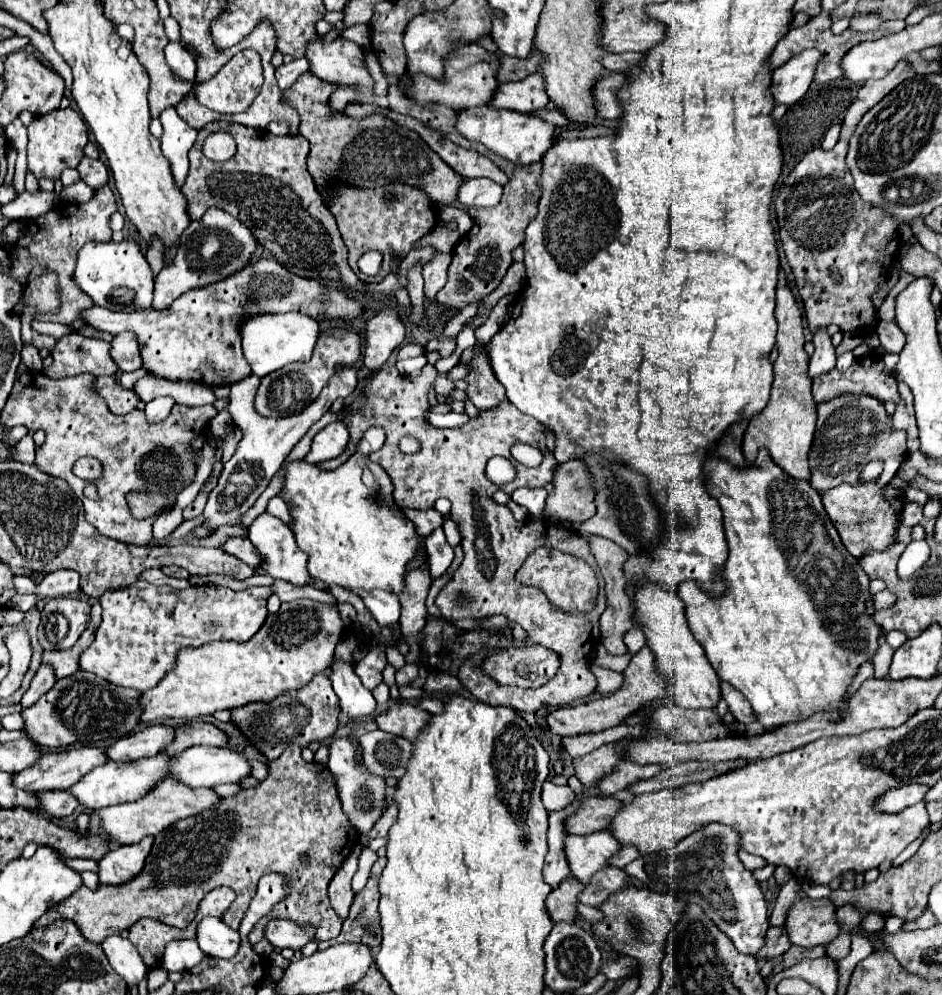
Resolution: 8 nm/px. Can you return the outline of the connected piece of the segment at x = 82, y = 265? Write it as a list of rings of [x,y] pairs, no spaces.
[[[136,241],[88,243],[78,253],[74,271],[78,287],[88,293],[96,305],[106,309],[152,309],[154,273]]]

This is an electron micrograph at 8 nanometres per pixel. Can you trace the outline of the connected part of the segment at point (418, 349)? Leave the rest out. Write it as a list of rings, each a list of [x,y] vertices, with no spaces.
[[[409,343],[405,346],[403,346],[399,351],[398,351],[398,359],[399,360],[404,360],[407,357],[417,357],[420,356],[424,353],[423,346],[415,343]]]

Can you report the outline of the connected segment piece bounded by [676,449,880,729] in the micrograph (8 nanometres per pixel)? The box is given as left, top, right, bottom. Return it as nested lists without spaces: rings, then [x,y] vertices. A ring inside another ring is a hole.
[[[758,449],[756,463],[744,469],[710,455],[704,461],[702,475],[708,493],[722,509],[730,553],[722,569],[726,591],[720,597],[712,597],[696,581],[680,583],[676,593],[686,605],[690,631],[704,647],[718,677],[728,681],[750,701],[764,727],[770,729],[808,719],[816,711],[830,711],[836,719],[838,711],[846,705],[844,693],[858,665],[870,661],[878,647],[880,629],[874,619],[864,613],[870,579],[844,549],[824,511],[820,493],[816,493],[808,481],[788,477],[766,449]]]

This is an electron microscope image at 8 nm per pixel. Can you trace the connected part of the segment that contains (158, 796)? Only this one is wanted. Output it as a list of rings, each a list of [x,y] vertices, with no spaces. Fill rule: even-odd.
[[[168,777],[162,783],[158,783],[150,793],[146,793],[142,799],[138,799],[134,803],[112,805],[98,813],[102,817],[104,833],[112,841],[118,841],[120,845],[130,845],[130,843],[142,841],[142,837],[146,837],[146,835],[156,837],[158,833],[162,833],[162,829],[168,829],[170,825],[174,825],[174,821],[198,815],[206,809],[214,809],[214,805],[218,805],[218,801],[222,801],[222,799],[214,789],[190,789],[188,785],[182,785],[180,781],[170,781],[170,777]]]

